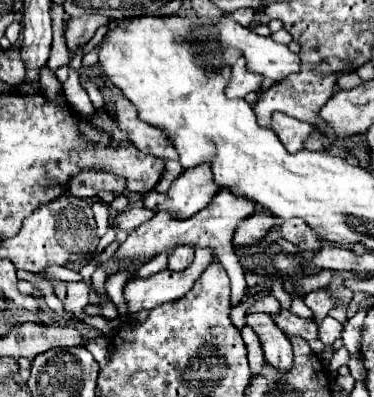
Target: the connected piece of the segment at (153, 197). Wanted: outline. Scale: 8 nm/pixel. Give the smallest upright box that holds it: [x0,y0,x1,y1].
[144,164,220,218]

